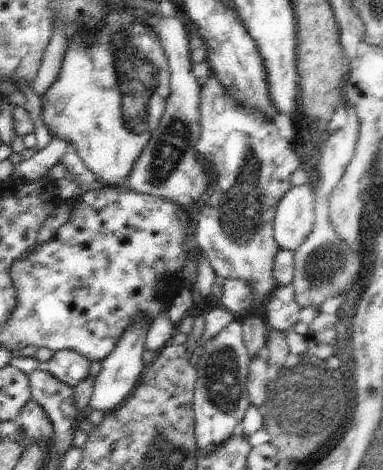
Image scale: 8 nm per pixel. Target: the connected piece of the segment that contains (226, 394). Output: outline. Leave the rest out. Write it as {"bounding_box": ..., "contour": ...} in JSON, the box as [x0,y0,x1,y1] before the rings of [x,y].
{"bounding_box":[194,320,252,454],"contour":[[[232,320],[218,336],[202,342],[198,352],[194,354],[194,368],[198,372],[196,384],[194,384],[194,440],[198,446],[198,452],[210,454],[220,444],[224,444],[234,428],[242,422],[246,408],[250,406],[248,392],[246,392],[246,376],[248,376],[248,362],[252,356],[248,354],[244,340],[242,340],[242,322]]]}

